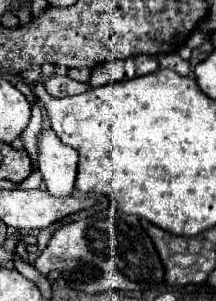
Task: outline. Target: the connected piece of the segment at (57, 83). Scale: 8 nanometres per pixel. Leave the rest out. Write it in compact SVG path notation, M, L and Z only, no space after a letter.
M53 75L45 81L45 91L51 95L51 97L67 97L84 93L89 88L88 83L81 83L79 81L73 81L71 77L59 77L59 75Z

